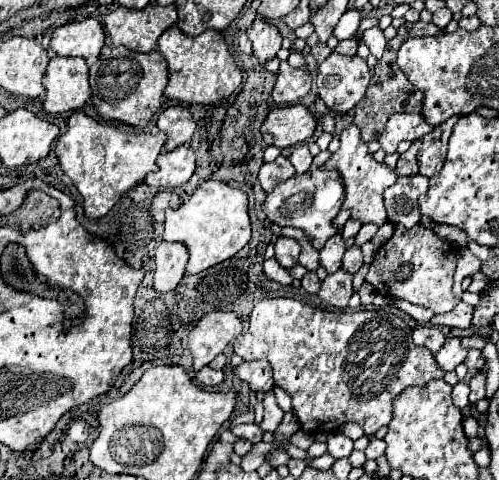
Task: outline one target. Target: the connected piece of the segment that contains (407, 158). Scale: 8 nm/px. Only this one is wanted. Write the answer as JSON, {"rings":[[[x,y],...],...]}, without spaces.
{"rings":[[[412,142],[408,152],[400,154],[398,164],[396,164],[398,176],[414,176],[414,174],[418,174],[418,160],[416,160],[418,150],[420,150],[420,142]]]}

